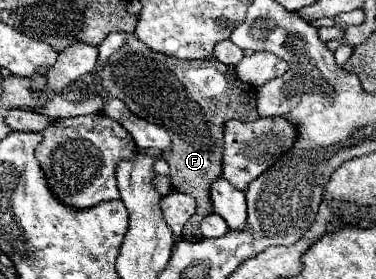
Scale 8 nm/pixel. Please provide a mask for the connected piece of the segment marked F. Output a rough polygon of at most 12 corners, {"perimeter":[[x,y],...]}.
{"perimeter":[[137,38],[101,84],[163,124],[177,192],[201,240],[221,176],[223,126],[259,118],[255,88],[215,56],[179,60]]}

